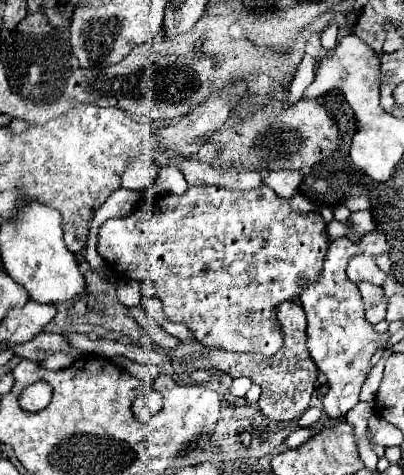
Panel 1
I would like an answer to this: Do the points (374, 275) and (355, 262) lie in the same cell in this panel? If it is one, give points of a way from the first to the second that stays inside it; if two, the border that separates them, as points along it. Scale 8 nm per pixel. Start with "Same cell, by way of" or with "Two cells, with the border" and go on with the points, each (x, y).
Same cell, by way of (365, 270)

